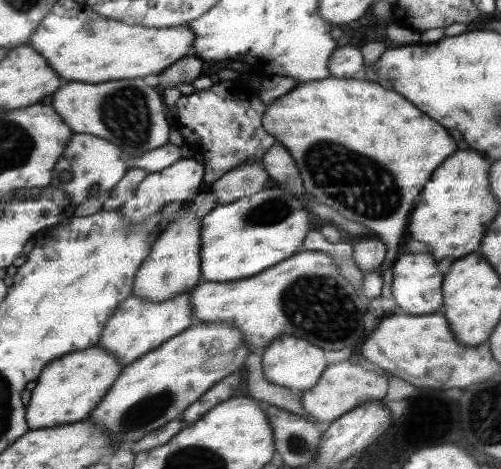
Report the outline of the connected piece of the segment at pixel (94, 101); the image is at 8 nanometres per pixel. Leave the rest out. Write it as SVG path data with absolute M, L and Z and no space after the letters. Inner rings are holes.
M141 78L103 84L71 82L55 96L55 108L76 134L97 134L101 138L109 138L121 146L125 154L132 156L147 154L169 142L171 126L165 116L165 105L161 94Z

